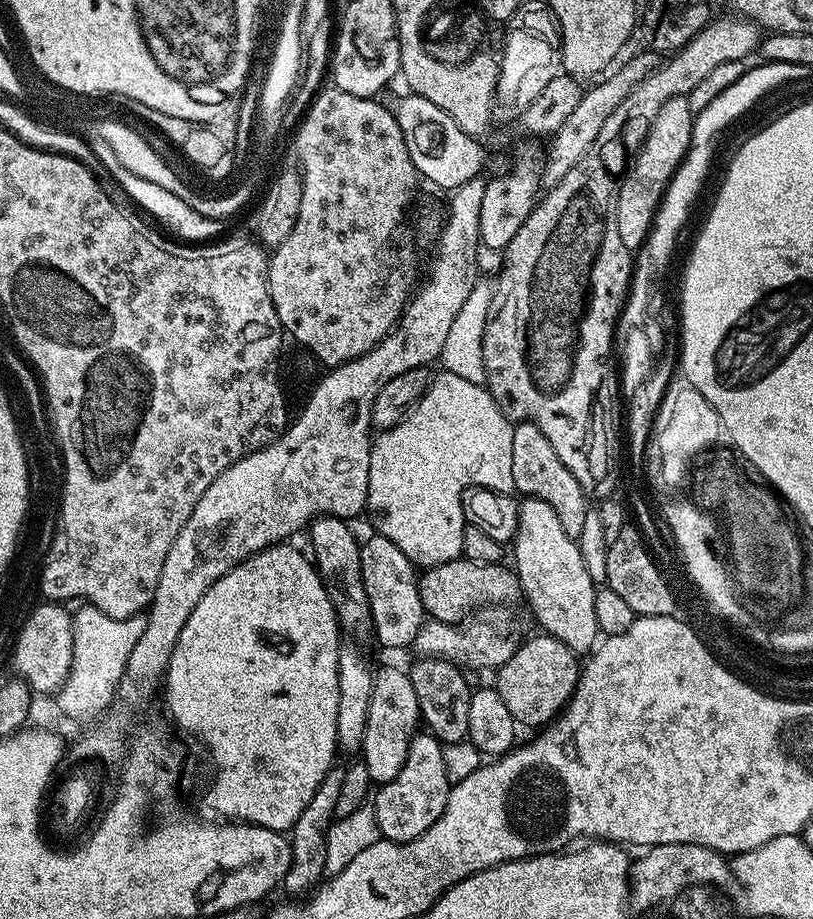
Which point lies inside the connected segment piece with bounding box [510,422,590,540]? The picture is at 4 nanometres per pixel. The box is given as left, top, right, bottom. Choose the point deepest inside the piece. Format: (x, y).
(538, 472)

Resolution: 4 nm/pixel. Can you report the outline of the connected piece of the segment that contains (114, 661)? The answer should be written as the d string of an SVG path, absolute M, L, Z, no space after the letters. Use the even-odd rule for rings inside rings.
M91 606L77 608L80 609L75 609L72 618L72 665L64 687L58 693L58 699L60 712L66 719L92 722L104 715L105 709L115 698L116 688L126 670L127 659L147 628L147 615L141 614L119 620L110 618L102 614L102 610Z

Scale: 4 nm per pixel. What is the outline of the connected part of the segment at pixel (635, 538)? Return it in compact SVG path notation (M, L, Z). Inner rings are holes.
M625 522L618 538L608 545L606 554L606 584L630 606L636 616L671 616L677 610L673 585L661 581L649 545L635 523Z

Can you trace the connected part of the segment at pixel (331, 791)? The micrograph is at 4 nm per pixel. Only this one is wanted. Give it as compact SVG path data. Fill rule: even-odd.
M334 766L322 778L318 790L314 790L314 798L310 798L310 803L306 810L302 810L298 822L290 830L290 843L292 845L292 862L290 870L284 875L282 885L283 891L288 891L292 898L300 898L311 893L325 879L326 873L326 834L330 830L332 821L337 819L336 807L338 806L338 794L342 791L342 778L344 768Z

